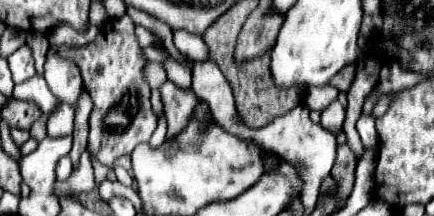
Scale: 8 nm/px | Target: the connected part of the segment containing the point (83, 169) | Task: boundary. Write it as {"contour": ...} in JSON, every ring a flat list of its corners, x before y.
{"contour":[[85,154,79,162,79,166,75,168,75,172,69,176,69,180,65,182,57,182,55,194,61,196,65,194,65,190,69,190,73,196,81,194,81,192,91,192,95,188,95,180,93,180,93,164,91,158]]}

